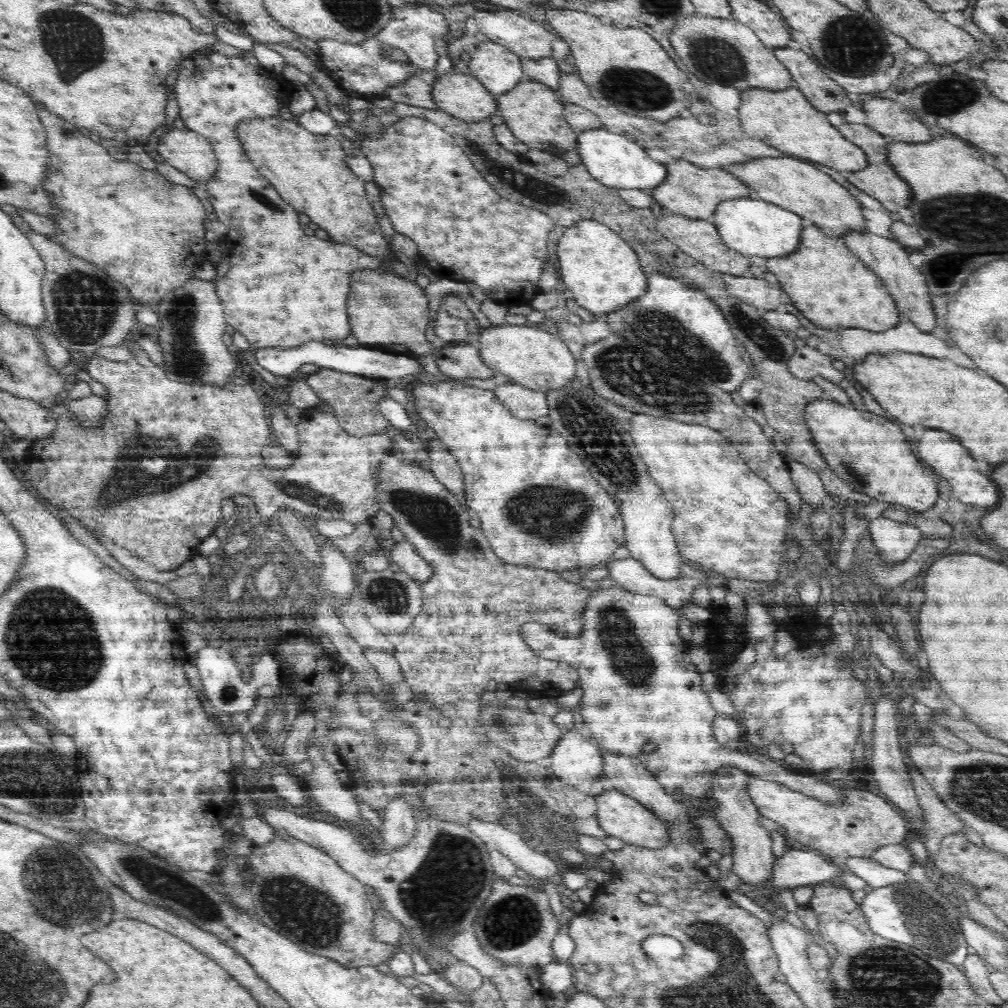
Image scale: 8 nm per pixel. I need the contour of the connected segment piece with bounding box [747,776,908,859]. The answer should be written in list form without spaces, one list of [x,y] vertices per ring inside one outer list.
[[[752,776],[747,784],[751,800],[764,818],[780,825],[788,841],[798,841],[808,850],[820,851],[830,857],[871,857],[880,848],[903,844],[907,821],[898,810],[880,796],[866,790],[846,790],[835,803],[820,801],[798,789],[788,788],[778,781]]]

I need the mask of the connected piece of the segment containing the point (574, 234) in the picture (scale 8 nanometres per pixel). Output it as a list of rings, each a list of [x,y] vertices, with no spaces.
[[[592,217],[566,225],[557,244],[557,257],[563,282],[574,300],[597,318],[628,301],[636,300],[645,292],[647,273],[641,268],[639,256],[619,233]]]

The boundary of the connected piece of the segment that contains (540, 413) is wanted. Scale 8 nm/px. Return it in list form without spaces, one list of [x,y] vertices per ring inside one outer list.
[[[510,382],[496,386],[493,393],[520,420],[535,420],[549,414],[546,395],[542,391],[530,390]]]

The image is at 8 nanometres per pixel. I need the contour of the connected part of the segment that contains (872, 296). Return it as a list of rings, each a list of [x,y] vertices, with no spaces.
[[[816,225],[803,228],[800,252],[792,256],[767,258],[765,267],[769,277],[781,285],[794,288],[796,284],[796,308],[818,328],[844,330],[864,328],[872,332],[884,332],[898,324],[899,310],[892,296],[884,290],[883,281],[868,270],[844,244],[841,237],[830,237]]]

